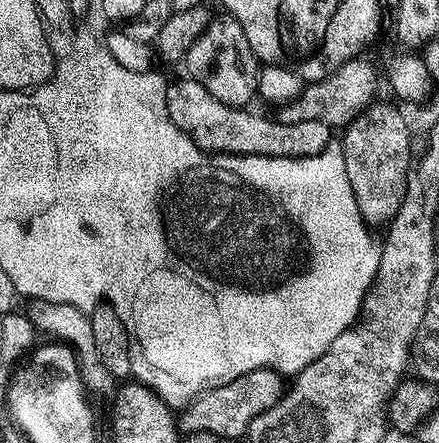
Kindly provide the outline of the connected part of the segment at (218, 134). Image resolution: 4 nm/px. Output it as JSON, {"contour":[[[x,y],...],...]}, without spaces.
{"contour":[[[181,76],[177,82],[168,82],[166,88],[166,112],[170,112],[170,120],[183,134],[190,136],[194,144],[203,150],[216,154],[241,154],[242,156],[270,156],[271,158],[305,158],[321,154],[334,141],[333,127],[322,124],[322,120],[305,120],[302,124],[282,124],[275,117],[263,118],[260,114],[251,114],[251,109],[222,104],[222,100],[214,100],[202,84],[192,78]]]}

